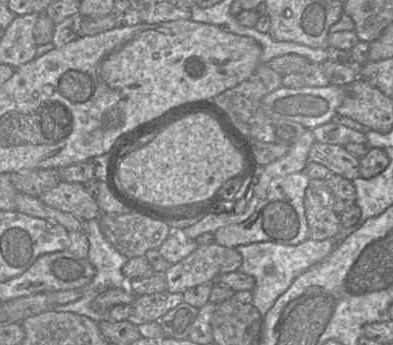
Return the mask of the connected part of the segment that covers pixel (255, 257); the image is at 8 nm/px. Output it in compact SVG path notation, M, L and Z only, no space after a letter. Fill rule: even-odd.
M357 222L352 227L341 228L334 237L323 241L307 239L294 246L273 242L255 242L235 247L235 250L242 257L242 264L238 271L252 276L255 279L255 286L251 291L253 297L252 304L257 308L261 316L265 317L278 297L290 287L296 277L326 258L336 246L341 244L339 241L344 238L345 235L349 233L352 234L360 227L361 224ZM267 266L273 266L274 272L271 274L266 273L265 268Z

